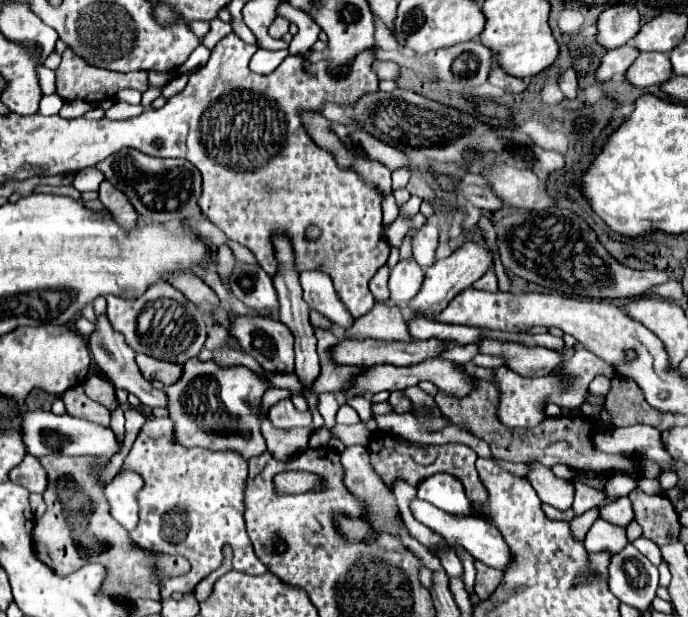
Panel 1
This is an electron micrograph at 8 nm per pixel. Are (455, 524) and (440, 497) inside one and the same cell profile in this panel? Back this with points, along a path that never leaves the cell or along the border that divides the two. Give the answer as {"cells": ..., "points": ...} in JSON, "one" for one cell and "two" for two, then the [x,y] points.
{"cells":"two","points":[[417,498],[425,500],[431,503],[431,505],[453,515],[470,515],[473,513]]}

